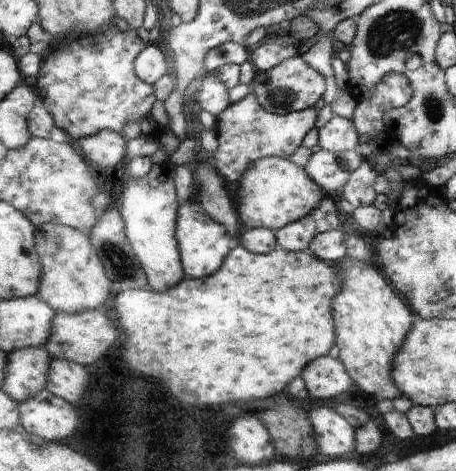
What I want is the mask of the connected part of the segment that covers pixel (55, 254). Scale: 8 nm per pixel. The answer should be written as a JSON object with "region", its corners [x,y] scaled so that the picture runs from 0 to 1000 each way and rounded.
{"region":[[[103,473],[83,482],[79,501],[81,522],[86,524],[88,544],[94,550],[94,614],[88,616],[86,628],[96,633],[99,641],[112,645],[129,665],[171,667],[189,662],[189,658],[215,658],[246,637],[250,620],[250,599],[241,594],[241,586],[232,582],[232,565],[219,548],[219,539],[211,535],[206,518],[197,514],[197,505],[189,501],[189,493],[140,476]]]}

